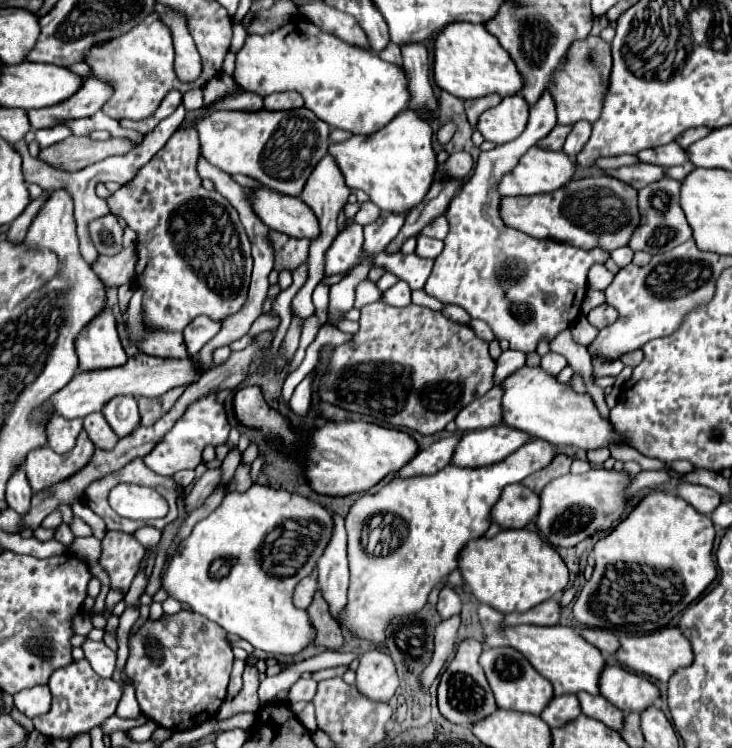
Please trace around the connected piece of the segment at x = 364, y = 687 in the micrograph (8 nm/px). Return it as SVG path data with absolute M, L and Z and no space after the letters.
M379 650L365 652L357 668L355 686L373 702L389 702L399 686L391 656Z

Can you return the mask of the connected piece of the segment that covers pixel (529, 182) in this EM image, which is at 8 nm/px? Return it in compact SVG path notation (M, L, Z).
M533 146L519 160L513 172L503 176L499 192L503 196L555 192L573 180L575 170L575 162L565 152L539 150Z

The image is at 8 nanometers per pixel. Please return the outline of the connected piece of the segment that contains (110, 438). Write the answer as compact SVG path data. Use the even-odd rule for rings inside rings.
M93 412L93 414L89 414L85 418L85 432L89 434L91 442L97 448L111 450L117 444L117 440L119 440L119 436L111 430L111 426L107 424L107 420L103 418L101 412Z

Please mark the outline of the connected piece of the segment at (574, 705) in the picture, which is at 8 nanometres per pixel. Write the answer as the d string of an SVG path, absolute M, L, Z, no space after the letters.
M555 696L551 700L551 704L543 710L541 718L551 726L551 728L559 728L559 726L567 726L569 722L573 722L577 716L581 716L581 706L577 696Z

